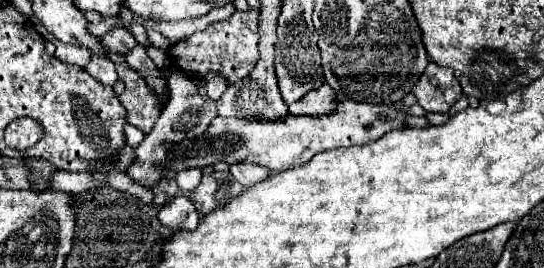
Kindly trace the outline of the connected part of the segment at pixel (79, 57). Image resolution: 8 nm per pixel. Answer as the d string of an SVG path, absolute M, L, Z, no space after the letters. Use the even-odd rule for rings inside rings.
M53 39L57 51L55 55L63 61L63 63L69 63L69 65L81 65L83 69L89 65L89 59L91 59L91 53L85 51L85 47L75 47L75 45L65 45L57 39Z

